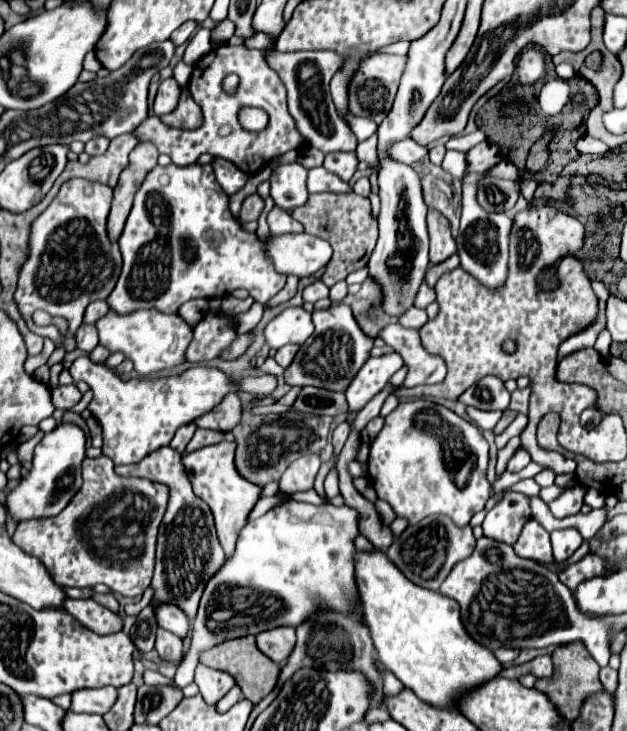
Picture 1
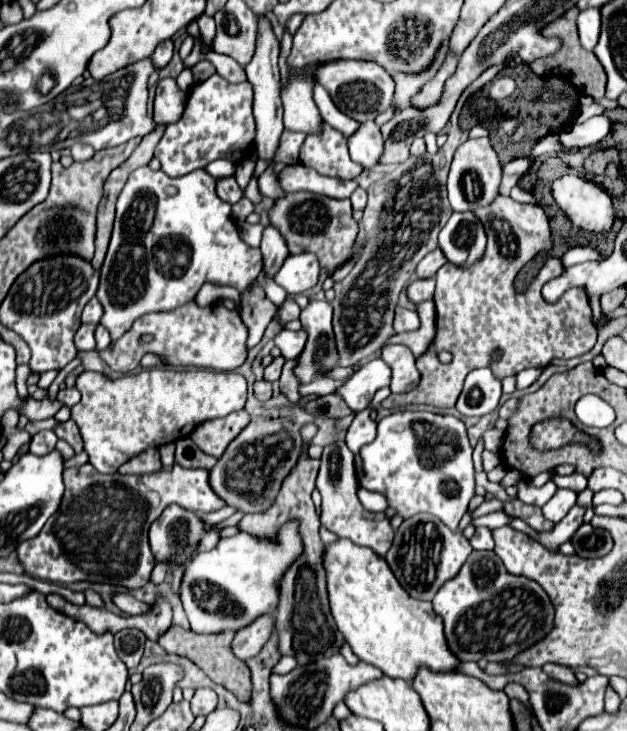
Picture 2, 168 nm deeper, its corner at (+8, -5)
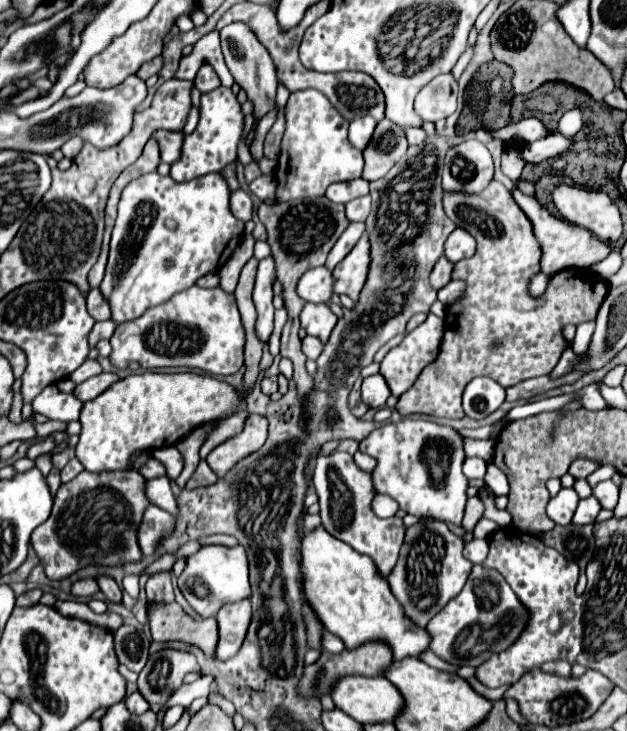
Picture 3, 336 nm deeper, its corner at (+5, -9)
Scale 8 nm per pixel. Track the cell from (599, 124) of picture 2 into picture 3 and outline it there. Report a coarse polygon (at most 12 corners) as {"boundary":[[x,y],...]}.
{"boundary":[[552,134],[524,146],[528,164],[552,162],[570,150],[572,136]]}

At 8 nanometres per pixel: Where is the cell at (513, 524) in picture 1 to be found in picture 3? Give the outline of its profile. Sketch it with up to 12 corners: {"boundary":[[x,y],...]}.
{"boundary":[[470,540],[464,556],[472,564],[480,564],[488,556],[486,540]]}

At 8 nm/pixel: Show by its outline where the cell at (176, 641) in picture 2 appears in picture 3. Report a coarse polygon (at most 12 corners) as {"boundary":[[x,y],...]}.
{"boundary":[[176,602],[148,606],[154,642],[186,642],[214,658],[216,618]]}

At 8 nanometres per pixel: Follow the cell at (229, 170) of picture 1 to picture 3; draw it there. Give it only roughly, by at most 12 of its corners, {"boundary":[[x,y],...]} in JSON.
{"boundary":[[242,188],[230,194],[232,214],[252,218],[252,200]]}

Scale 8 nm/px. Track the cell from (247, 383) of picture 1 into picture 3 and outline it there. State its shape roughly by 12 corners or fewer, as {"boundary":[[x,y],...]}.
{"boundary":[[132,374],[80,412],[76,458],[126,470],[246,410],[204,374]]}

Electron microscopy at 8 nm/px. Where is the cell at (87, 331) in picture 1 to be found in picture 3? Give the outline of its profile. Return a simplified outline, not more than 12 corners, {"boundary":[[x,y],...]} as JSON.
{"boundary":[[112,320],[96,322],[90,330],[90,348],[102,338],[110,338],[116,324]]}

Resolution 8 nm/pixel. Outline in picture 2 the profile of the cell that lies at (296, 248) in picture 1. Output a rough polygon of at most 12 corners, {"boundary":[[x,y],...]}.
{"boundary":[[313,254],[287,256],[275,282],[301,294],[319,280]]}

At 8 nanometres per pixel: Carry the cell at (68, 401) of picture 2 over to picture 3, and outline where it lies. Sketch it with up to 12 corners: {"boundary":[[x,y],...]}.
{"boundary":[[102,372],[78,384],[72,394],[82,402],[96,398],[118,380]]}

